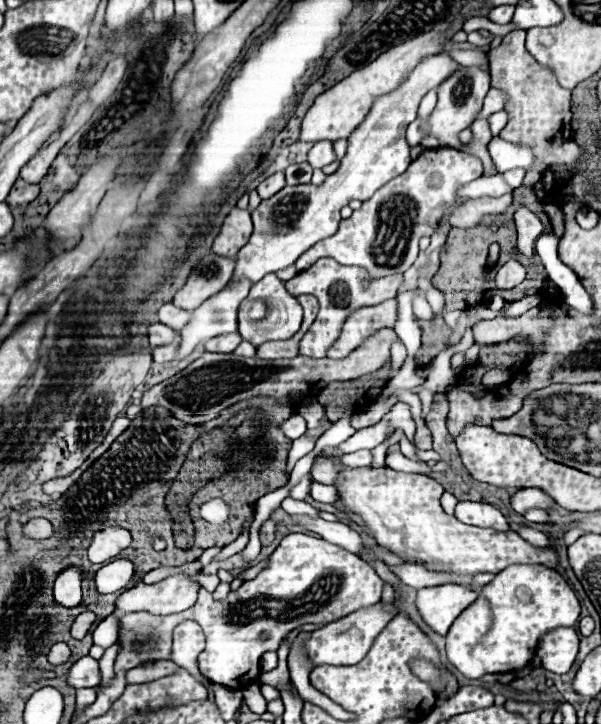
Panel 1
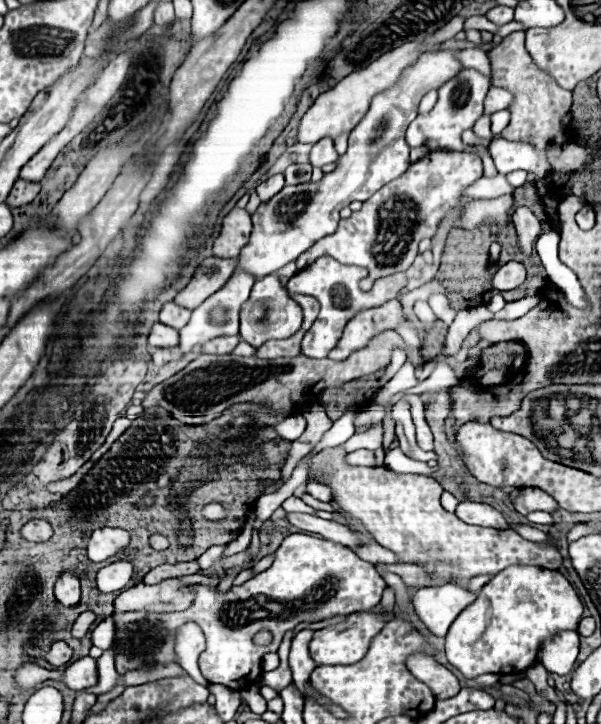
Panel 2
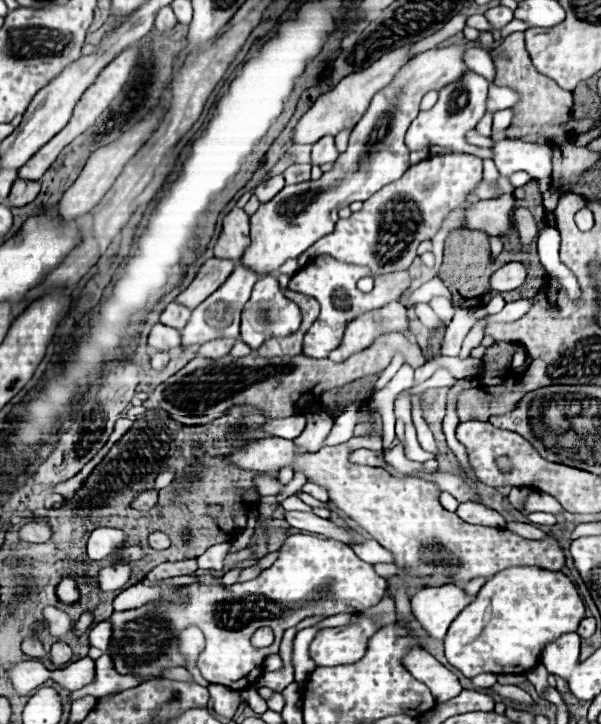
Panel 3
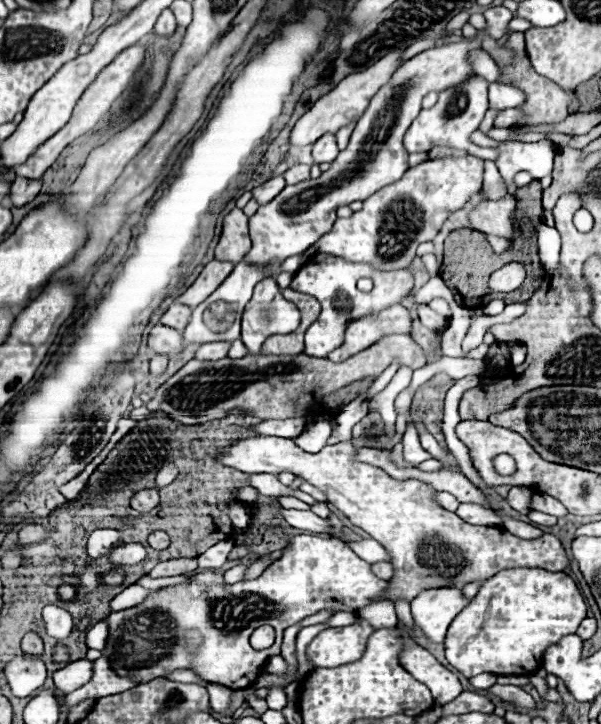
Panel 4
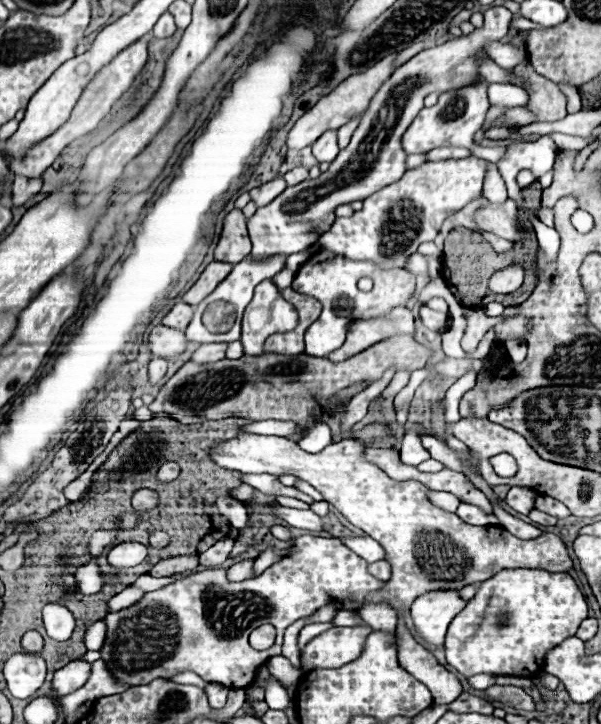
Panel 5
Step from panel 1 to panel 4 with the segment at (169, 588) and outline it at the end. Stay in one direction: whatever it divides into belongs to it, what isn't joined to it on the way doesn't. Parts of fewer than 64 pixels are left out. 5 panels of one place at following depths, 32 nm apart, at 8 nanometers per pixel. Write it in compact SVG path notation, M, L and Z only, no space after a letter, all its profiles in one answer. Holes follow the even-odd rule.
M132 584L132 586L124 588L118 596L112 598L110 608L112 608L112 612L120 612L120 610L126 610L126 608L132 608L132 606L140 604L150 592L152 590L146 590L146 588L138 586L138 584Z

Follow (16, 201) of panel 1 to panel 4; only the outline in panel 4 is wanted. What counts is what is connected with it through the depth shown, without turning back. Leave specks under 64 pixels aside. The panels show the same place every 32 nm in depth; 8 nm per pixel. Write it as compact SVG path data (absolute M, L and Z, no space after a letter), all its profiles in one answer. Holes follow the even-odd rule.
M16 176L16 180L10 186L10 202L12 206L24 206L26 202L34 200L34 196L40 192L42 180L26 180Z

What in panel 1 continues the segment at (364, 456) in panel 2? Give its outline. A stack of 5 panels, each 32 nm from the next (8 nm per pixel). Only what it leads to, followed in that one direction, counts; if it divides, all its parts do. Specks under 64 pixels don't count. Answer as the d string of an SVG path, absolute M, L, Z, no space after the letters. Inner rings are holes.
M358 450L358 452L352 452L352 454L344 454L342 462L346 466L352 466L352 468L370 466L372 464L372 452L370 450Z

